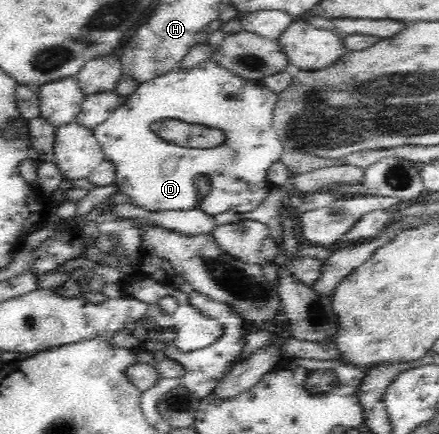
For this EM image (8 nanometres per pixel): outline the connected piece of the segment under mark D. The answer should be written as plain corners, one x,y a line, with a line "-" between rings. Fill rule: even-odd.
207,60
189,71
174,70
157,76
145,83
140,83
133,94
128,96
124,105
115,109
105,122
95,126
94,135
103,147
105,160
115,163
115,183
121,185
119,194
131,199
131,204
143,208
148,212
161,210
201,210
212,215
228,211
247,213
259,207
271,192
273,187
265,176
265,171
271,163
277,162
284,151
284,144
279,140
273,129
273,113
277,104
278,94
269,91
260,82
241,79
231,72
221,69
221,66
-
170,118
195,122
221,130
226,137
223,145
215,148
189,148
179,144
169,143
161,139
157,132
153,132
153,122
-
199,172
213,172
201,174
209,179
209,194
201,196
195,178

